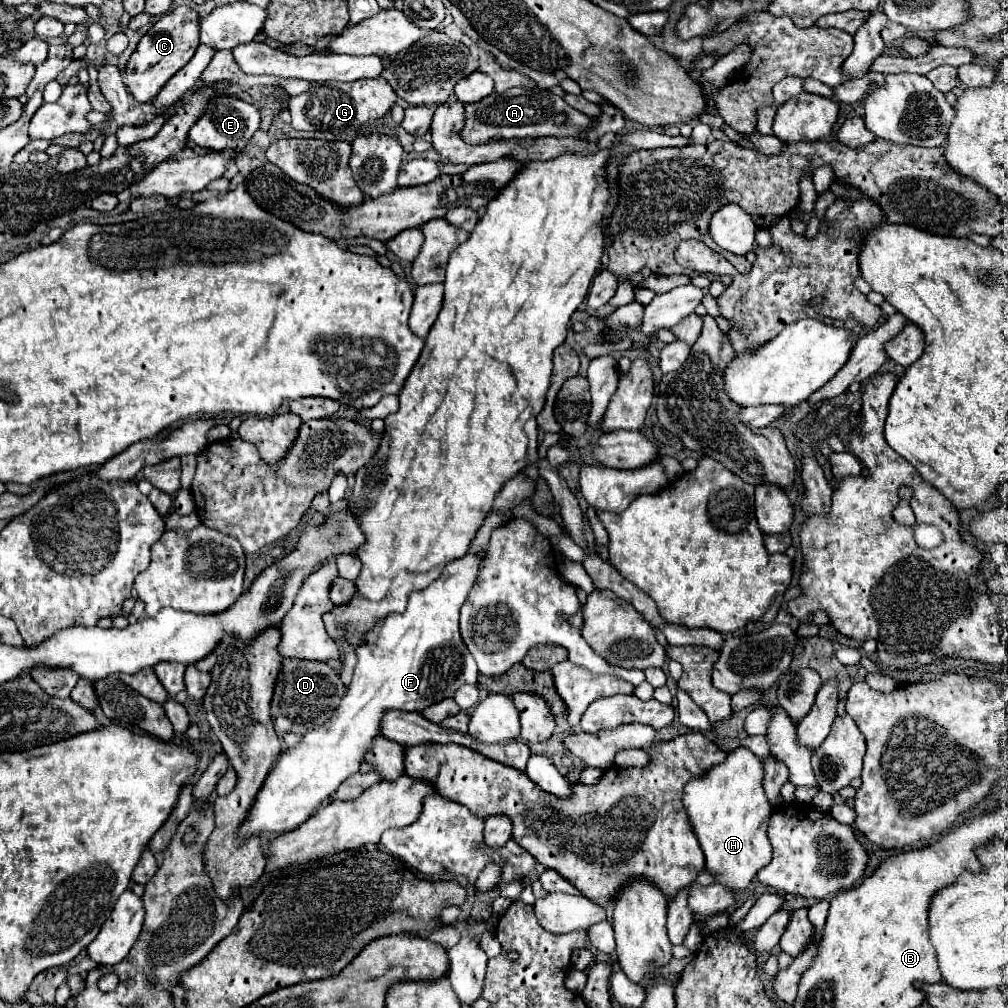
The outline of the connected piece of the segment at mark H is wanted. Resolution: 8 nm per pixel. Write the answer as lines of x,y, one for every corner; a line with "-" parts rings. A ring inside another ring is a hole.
739,746
727,754
727,760
713,770
709,770
703,778
695,778
685,786
683,794
683,806
689,814
689,820
693,824
693,832
701,844
701,850
705,854
705,870
713,874
715,882
723,884
731,892
743,892
747,890
749,882
757,876
761,868
765,868
773,854
771,854
771,844
767,838
767,822
773,814
763,786
763,764
755,754
751,754
747,748

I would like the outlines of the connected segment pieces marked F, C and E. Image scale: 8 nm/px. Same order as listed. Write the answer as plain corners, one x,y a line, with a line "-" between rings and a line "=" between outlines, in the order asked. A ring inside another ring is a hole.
467,552
465,556
449,562
437,580
433,580
427,588
417,590
409,594
407,610
401,614
389,614
379,630
379,638
375,644
361,644
357,648
357,666
355,666
355,678
349,684
349,690
341,704
335,708
333,716
315,730
309,730
301,742
289,750
283,752
271,774
267,776
265,784
261,786
257,794
257,802
249,812
247,822
241,828
241,836
247,834
285,834
301,826
311,812
317,810
319,804
323,804
337,788
339,784
355,774
359,770
359,762
365,754
365,750
371,746
373,738
379,734
379,720
387,708
395,710
415,710
421,712
423,708
441,702
443,698
453,698
455,690
463,684
477,684
479,670
475,666
475,660
467,646
461,640
459,632
459,610
463,602
467,600
471,586
479,578
479,572
483,568
487,552
=
177,6
171,12
163,14
149,32
141,38
135,52
131,54
131,60
127,62
125,80
135,96
137,102
153,100
159,90
169,82
169,78
181,70
195,54
199,46
199,14
191,6
=
215,96
209,100
209,104
205,106
203,118
199,118
193,128
189,130
189,136
187,140
195,146
201,146
201,148
207,148
207,150
223,150
223,148
239,148
239,146
245,146
253,132
259,128
259,110
255,104
251,102
245,102
237,96

